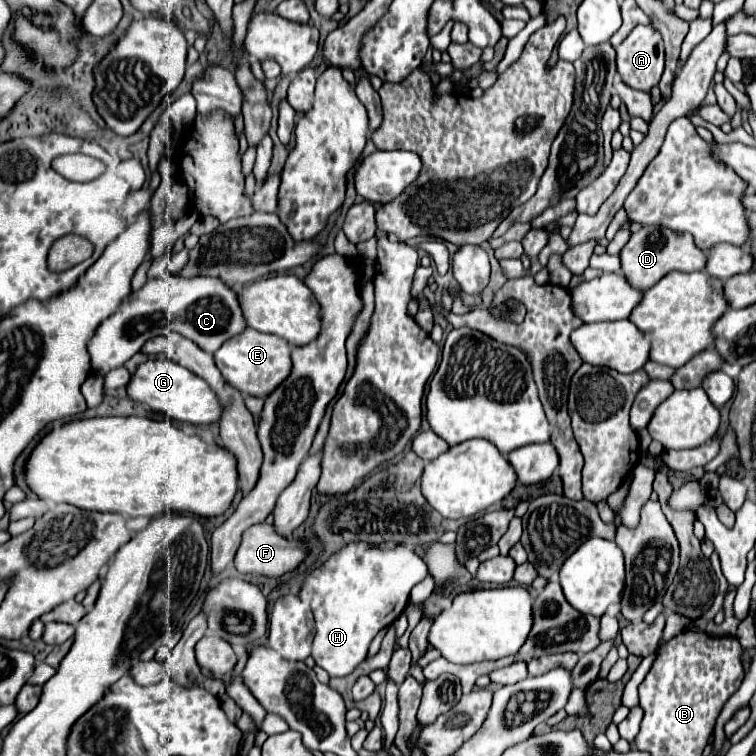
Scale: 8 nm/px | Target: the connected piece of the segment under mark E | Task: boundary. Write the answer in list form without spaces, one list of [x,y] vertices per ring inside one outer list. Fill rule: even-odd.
[[[244,330],[240,336],[230,338],[216,354],[214,354],[216,366],[220,368],[222,376],[238,388],[244,396],[258,396],[266,398],[288,378],[292,370],[292,346],[284,342],[284,338],[276,338],[274,334],[260,334],[258,330]]]

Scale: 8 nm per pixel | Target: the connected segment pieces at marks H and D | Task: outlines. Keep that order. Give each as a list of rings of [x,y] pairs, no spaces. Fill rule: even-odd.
[[[366,542],[344,546],[326,564],[314,570],[302,584],[300,600],[306,600],[316,620],[312,658],[330,676],[350,674],[368,652],[372,638],[390,626],[408,606],[410,590],[428,576],[424,560],[408,546],[378,550]]]
[[[644,226],[640,232],[632,234],[628,244],[620,252],[622,260],[622,270],[626,280],[636,288],[636,290],[650,290],[652,284],[656,284],[664,274],[668,272],[700,272],[704,270],[706,262],[706,252],[702,252],[692,234],[684,232],[672,232],[668,228],[658,228],[658,226]]]

